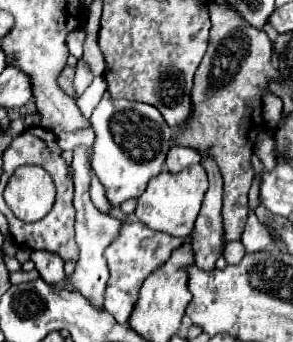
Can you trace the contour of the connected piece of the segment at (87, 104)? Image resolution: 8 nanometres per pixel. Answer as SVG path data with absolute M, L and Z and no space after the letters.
M99 76L99 78L95 78L93 84L77 98L77 108L81 110L81 114L83 114L85 118L91 118L91 112L93 112L93 108L99 104L99 100L101 100L103 94L105 94L105 80Z

